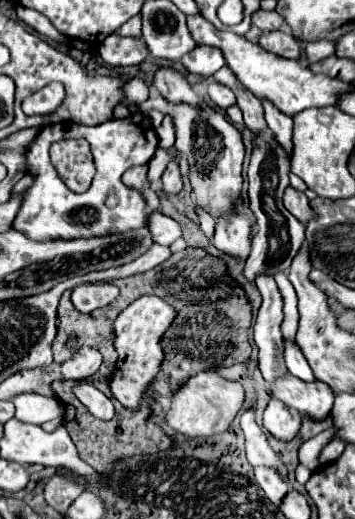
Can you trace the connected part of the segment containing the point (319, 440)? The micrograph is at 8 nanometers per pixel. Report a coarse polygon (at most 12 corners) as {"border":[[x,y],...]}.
{"border":[[328,428],[306,440],[298,450],[300,464],[310,472],[320,466],[322,448],[336,436]]}

